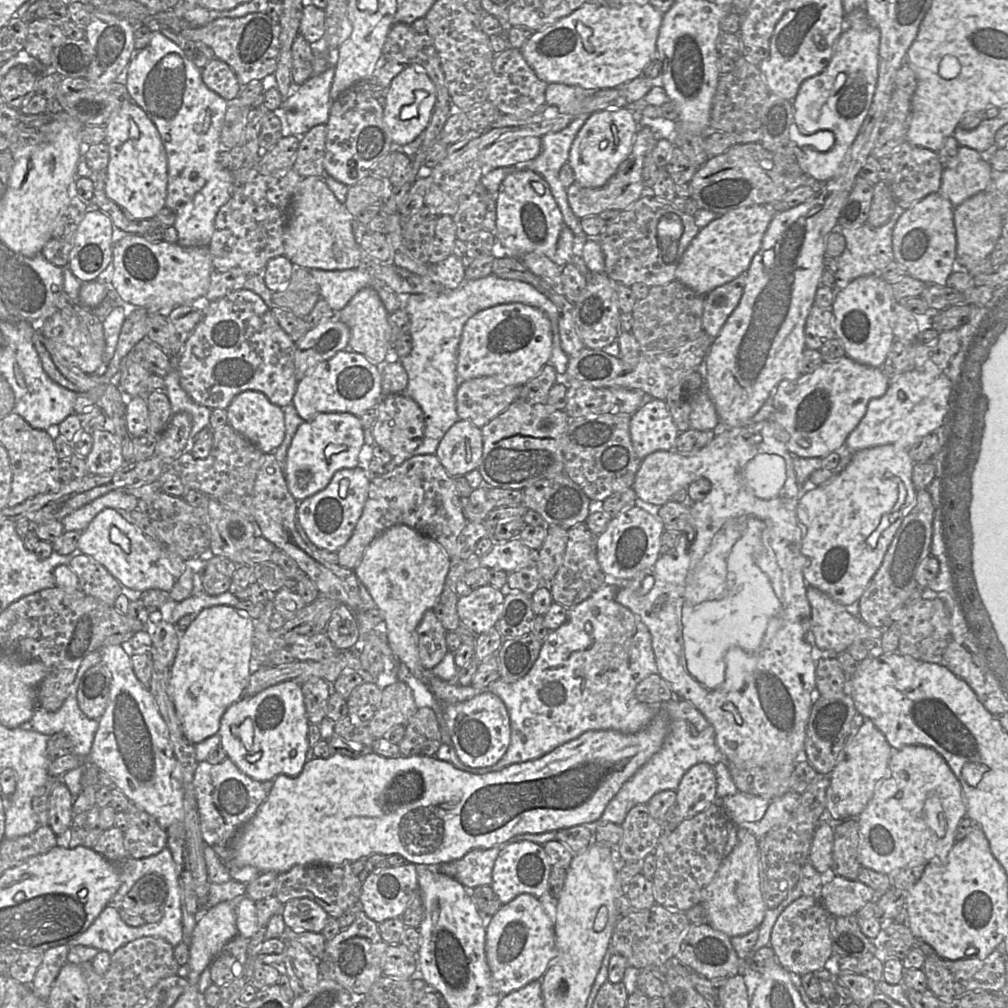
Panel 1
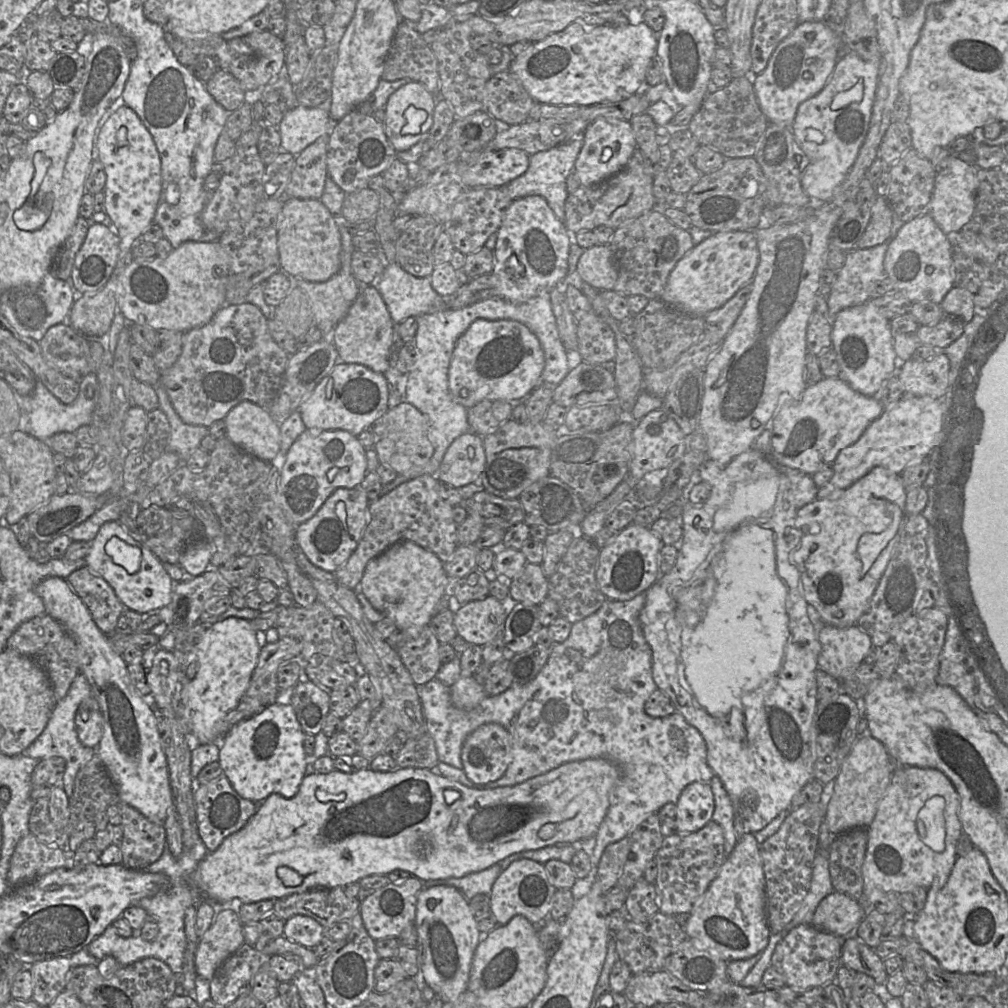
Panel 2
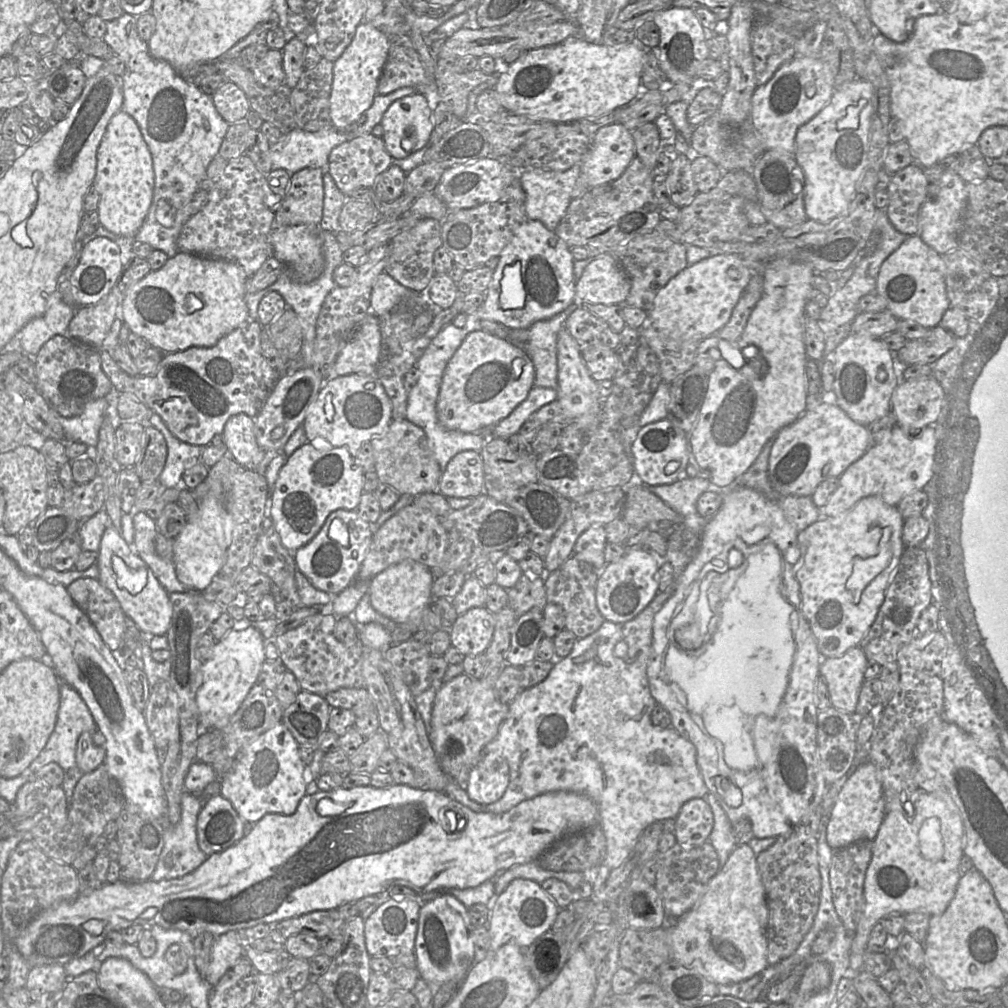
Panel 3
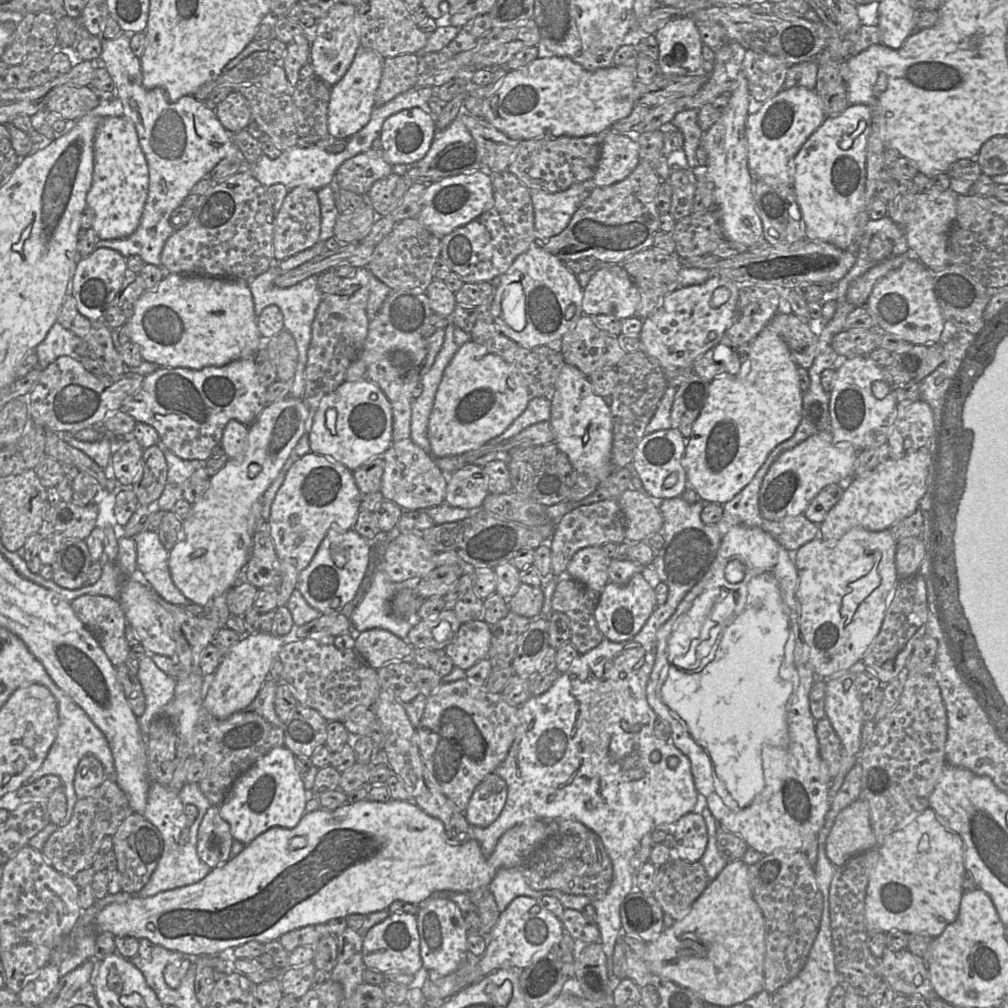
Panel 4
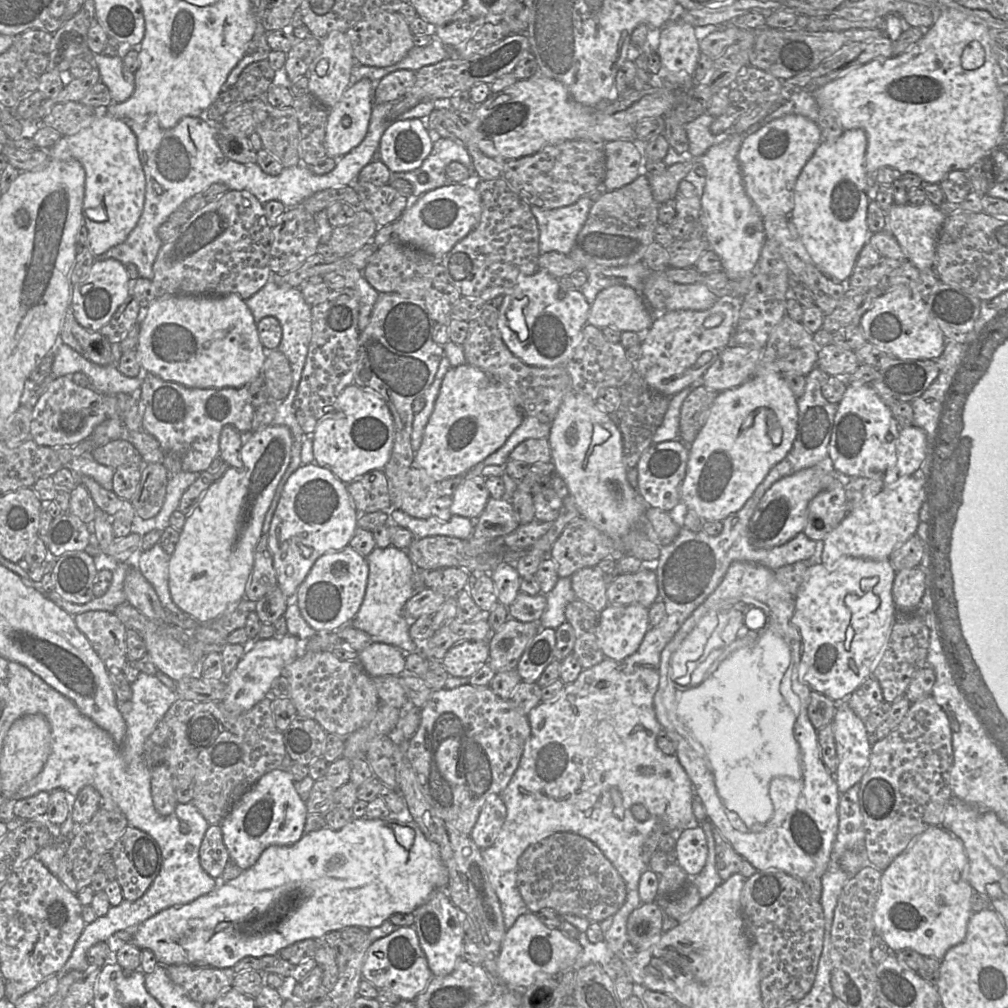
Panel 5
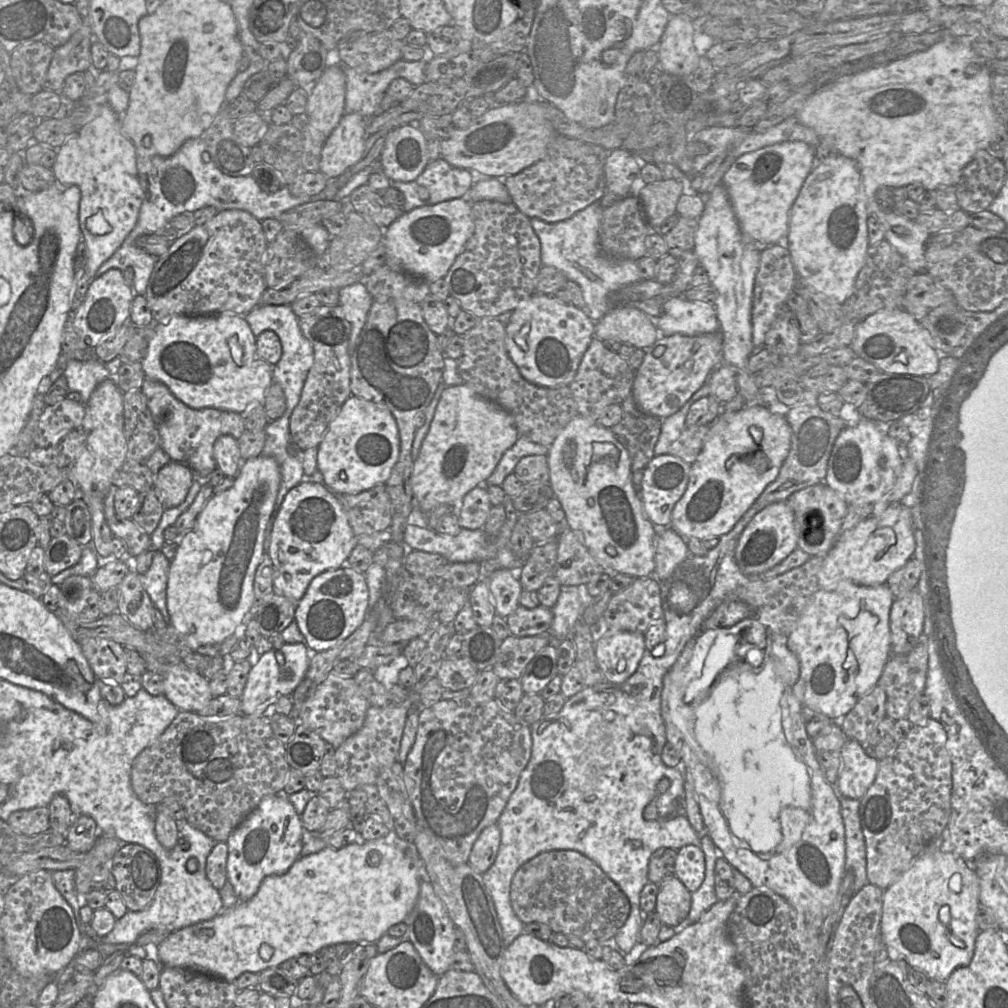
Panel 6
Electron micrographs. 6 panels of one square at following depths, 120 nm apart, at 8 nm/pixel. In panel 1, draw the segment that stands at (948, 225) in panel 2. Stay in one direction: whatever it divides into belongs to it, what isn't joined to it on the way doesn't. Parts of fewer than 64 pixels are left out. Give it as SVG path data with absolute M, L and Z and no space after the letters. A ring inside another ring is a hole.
M960 146L950 164L943 168L939 193L956 208L966 199L987 189L992 167L980 152Z

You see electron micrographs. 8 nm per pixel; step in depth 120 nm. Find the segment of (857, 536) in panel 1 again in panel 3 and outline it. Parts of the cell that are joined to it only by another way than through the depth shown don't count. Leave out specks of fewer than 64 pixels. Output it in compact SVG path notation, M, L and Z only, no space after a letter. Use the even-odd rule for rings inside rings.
M869 496L861 499L845 514L829 518L822 516L809 527L798 532L797 546L799 558L793 566L793 570L800 587L802 613L811 627L822 659L840 657L850 648L860 646L863 637L875 621L878 611L884 601L891 577L899 564L900 557L905 548L902 540L903 523L904 520L902 519L897 506L888 505L876 496Z

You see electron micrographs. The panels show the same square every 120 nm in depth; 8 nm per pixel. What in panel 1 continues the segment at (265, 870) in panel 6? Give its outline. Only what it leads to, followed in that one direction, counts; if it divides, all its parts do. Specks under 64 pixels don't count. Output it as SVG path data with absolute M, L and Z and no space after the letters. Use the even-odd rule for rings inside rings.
M284 681L251 697L242 697L223 714L220 746L238 769L258 782L278 775L297 777L306 763L309 721L301 685Z

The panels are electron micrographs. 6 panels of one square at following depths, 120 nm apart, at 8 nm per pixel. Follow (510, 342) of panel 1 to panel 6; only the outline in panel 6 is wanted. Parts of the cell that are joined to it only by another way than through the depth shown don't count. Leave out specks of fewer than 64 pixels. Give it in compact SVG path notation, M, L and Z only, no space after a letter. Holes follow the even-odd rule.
M465 383L446 386L436 406L419 455L414 460L411 474L414 507L427 513L439 505L446 504L454 507L455 515L458 518L463 497L473 488L486 483L505 451L514 445L518 437L514 420L505 409L479 396Z

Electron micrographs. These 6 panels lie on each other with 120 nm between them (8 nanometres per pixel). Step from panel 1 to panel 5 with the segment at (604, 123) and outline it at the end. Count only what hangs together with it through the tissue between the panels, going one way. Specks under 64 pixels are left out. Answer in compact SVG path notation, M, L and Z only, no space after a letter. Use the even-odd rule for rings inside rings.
M612 140L604 145L606 175L601 193L614 191L633 182L639 176L642 158L630 140Z

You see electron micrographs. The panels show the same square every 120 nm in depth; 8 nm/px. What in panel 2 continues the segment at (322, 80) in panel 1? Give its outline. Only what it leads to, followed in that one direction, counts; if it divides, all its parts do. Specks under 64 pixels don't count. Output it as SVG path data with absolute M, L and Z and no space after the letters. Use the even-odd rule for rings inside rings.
M331 98L315 108L301 105L284 113L278 126L281 150L294 156L318 138L330 135L336 123L330 116Z

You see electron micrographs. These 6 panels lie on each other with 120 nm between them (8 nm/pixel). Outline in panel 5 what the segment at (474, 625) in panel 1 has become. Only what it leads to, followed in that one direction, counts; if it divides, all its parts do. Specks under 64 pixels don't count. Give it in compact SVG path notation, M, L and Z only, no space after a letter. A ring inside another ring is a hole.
M462 641L451 647L442 663L449 676L470 678L489 660L489 641Z

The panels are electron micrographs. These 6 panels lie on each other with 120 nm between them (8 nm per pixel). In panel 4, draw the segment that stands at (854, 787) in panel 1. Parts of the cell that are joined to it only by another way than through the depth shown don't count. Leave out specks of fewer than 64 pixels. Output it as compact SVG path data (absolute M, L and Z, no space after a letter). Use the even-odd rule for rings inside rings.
M859 798L839 812L827 838L826 851L835 867L876 847L868 802Z

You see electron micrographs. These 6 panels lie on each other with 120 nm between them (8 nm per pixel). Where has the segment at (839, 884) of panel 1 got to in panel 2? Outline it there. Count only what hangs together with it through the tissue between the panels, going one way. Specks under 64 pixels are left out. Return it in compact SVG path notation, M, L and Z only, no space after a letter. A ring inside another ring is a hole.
M834 890L819 903L813 925L820 931L845 938L851 931L858 929L864 916L865 910L859 901Z

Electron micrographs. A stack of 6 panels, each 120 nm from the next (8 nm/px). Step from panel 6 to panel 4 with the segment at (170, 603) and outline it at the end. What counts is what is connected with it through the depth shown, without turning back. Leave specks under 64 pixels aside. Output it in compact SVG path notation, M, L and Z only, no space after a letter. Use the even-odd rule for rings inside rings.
M286 397L266 405L249 427L248 446L242 458L229 458L223 468L210 477L209 486L193 504L190 516L184 520L177 544L169 553L169 570L175 586L191 602L205 606L212 598L229 592L243 577L253 546L253 506L262 502L266 490L277 478L299 439L305 433L310 412L302 398Z

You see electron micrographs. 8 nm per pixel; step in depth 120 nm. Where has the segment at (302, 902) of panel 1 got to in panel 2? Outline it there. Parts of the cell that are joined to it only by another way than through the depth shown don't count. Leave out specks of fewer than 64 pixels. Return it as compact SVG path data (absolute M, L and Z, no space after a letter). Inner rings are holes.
M295 915L284 922L284 936L290 941L314 949L324 935L324 928L305 915Z

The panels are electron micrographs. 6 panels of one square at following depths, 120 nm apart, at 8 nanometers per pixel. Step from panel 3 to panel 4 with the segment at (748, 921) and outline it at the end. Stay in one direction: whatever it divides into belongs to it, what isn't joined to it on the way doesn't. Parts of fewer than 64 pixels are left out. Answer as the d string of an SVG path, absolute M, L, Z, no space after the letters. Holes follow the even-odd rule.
M741 859L727 863L688 914L672 927L664 928L655 941L647 944L645 960L653 974L694 991L706 1004L731 1007L765 989L765 956L765 920L750 887L749 866Z

